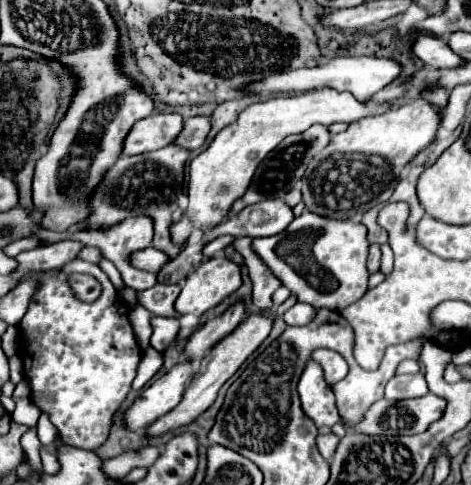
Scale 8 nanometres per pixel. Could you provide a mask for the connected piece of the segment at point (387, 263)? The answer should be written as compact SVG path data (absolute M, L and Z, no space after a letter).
M387 244L381 246L381 252L383 252L383 256L381 256L381 272L387 276L393 270L393 252L391 252L391 248Z

